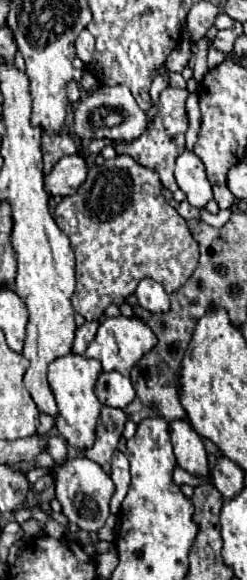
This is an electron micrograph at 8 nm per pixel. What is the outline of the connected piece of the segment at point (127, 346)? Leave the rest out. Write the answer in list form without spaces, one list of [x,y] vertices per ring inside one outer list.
[[[107,317],[101,325],[99,325],[99,331],[95,335],[95,339],[91,341],[91,345],[87,347],[85,351],[85,357],[91,357],[91,359],[97,359],[101,361],[103,365],[103,371],[119,371],[123,373],[125,377],[129,377],[129,371],[131,367],[157,343],[153,331],[143,323],[139,321],[137,317]]]

